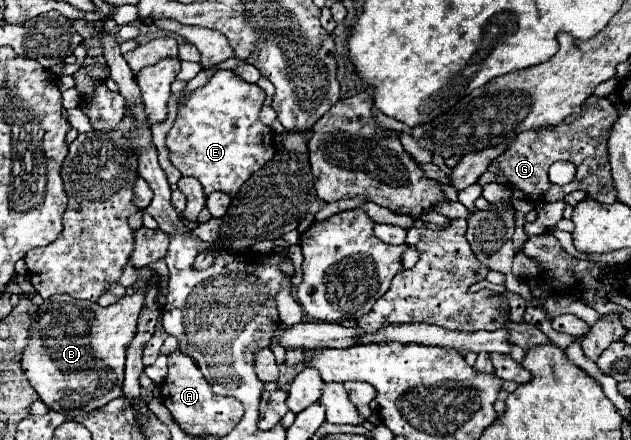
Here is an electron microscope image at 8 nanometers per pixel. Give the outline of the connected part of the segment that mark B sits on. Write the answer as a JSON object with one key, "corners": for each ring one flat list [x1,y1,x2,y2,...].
{"corners":[[145,288,135,290,133,294,125,294,107,308,71,296,51,296,45,300,43,306,39,306,39,312,31,320,29,344,21,352,21,368,31,386,37,390,39,398,51,410,75,418,75,416,85,416,87,412,101,408,107,402,121,396,125,350,137,332,137,318,139,312,143,310,143,300,145,300]]}

